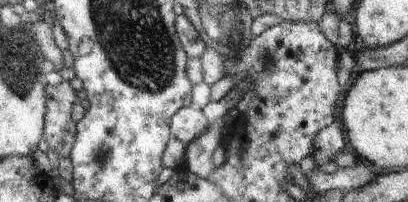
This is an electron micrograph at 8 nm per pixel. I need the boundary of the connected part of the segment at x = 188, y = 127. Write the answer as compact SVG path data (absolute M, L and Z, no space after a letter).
M184 107L171 118L170 125L172 138L180 139L188 145L197 136L208 130L211 122L202 113L202 110Z

